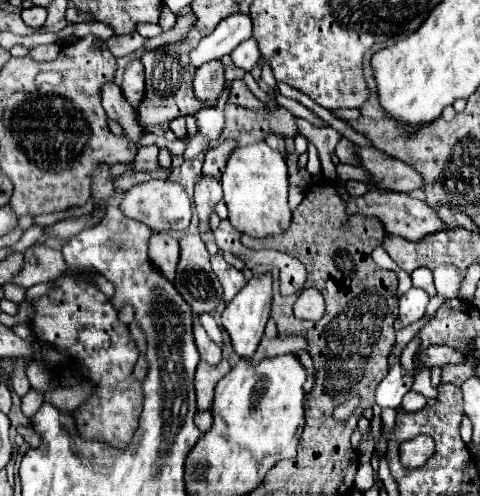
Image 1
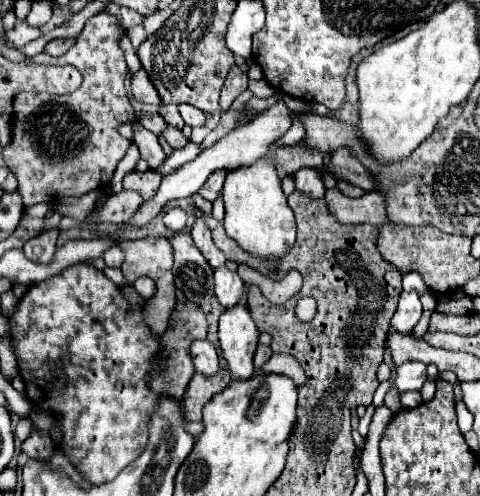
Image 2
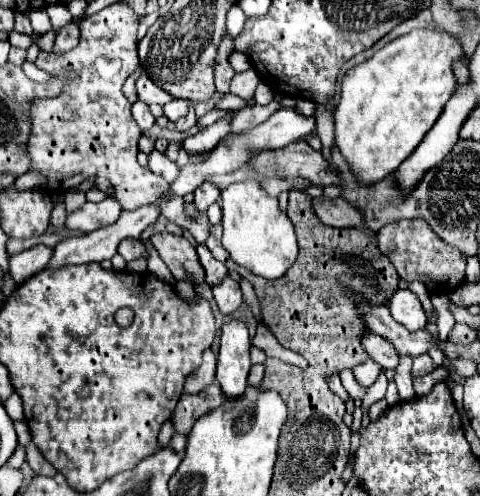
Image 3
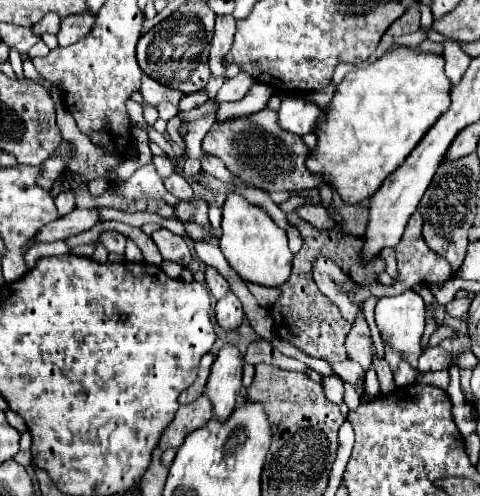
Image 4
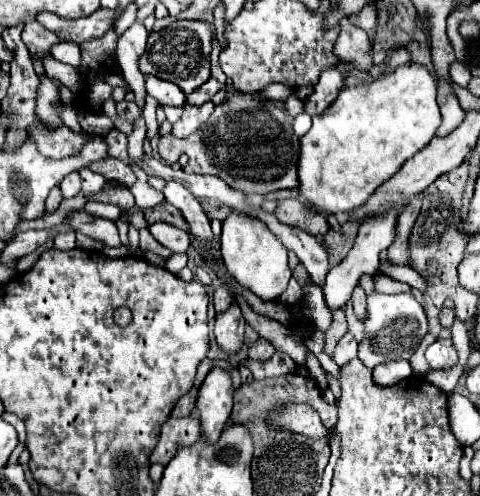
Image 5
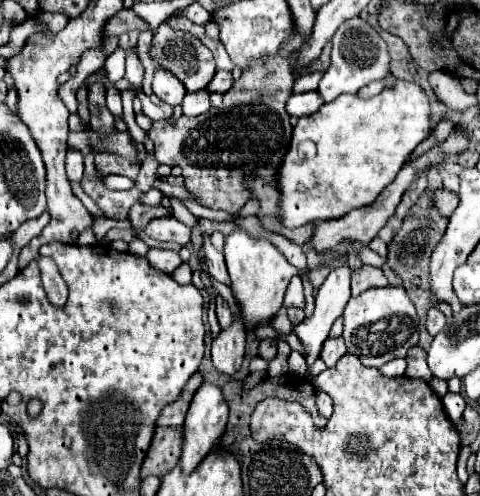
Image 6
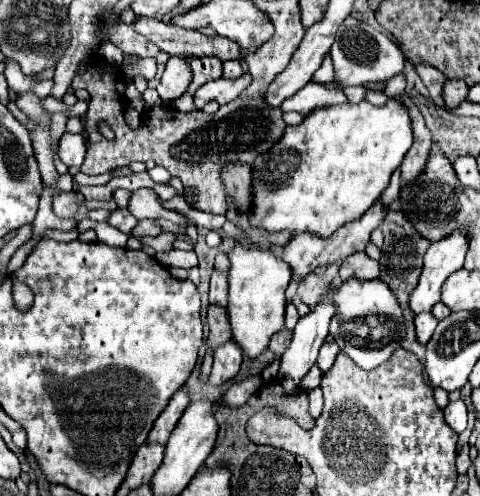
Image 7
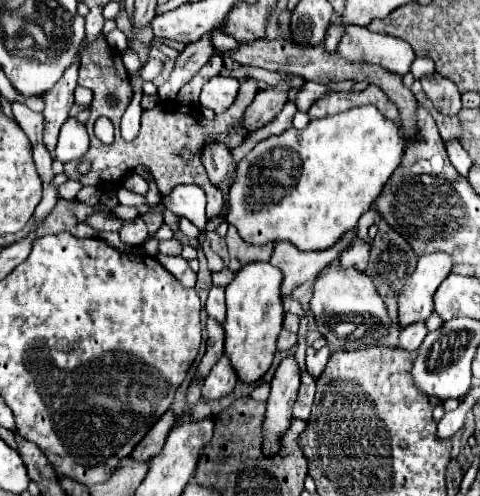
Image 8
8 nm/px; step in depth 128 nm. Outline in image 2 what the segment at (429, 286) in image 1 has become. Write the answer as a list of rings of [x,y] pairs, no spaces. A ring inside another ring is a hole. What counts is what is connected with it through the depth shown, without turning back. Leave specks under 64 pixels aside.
[[[410,272],[404,276],[404,290],[424,292],[424,290],[428,290],[428,286],[422,282],[422,276],[418,272]]]

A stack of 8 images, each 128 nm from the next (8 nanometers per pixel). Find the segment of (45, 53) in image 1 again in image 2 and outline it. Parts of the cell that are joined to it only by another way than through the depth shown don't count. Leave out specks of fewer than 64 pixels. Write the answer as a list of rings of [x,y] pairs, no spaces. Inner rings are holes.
[[[56,38],[56,40],[52,40],[52,42],[46,46],[46,54],[50,54],[50,56],[62,56],[74,42],[76,42],[74,38],[68,38],[68,40]]]

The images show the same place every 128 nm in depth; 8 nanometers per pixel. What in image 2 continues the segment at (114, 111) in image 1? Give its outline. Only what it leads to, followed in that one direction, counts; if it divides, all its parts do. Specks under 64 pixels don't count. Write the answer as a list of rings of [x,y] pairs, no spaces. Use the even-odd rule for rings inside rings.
[[[134,122],[134,142],[138,144],[140,156],[148,162],[150,170],[158,170],[164,164],[166,154],[162,150],[158,138],[152,132],[148,132],[146,128],[142,128],[138,122]]]

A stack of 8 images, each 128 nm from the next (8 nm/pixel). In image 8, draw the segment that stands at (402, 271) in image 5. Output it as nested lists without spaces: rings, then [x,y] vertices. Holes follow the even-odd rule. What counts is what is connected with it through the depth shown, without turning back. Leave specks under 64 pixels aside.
[[[268,262],[246,264],[234,280],[226,286],[226,340],[224,354],[232,358],[232,368],[236,368],[238,380],[244,384],[252,384],[260,380],[272,364],[276,354],[276,340],[282,330],[282,298],[280,298],[280,282],[282,274]]]

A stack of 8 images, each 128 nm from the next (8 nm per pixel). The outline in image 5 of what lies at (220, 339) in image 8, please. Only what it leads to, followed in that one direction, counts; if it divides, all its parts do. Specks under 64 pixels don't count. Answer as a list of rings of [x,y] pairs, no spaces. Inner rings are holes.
[[[228,286],[216,288],[216,292],[214,292],[214,308],[216,308],[216,312],[226,312],[230,304],[232,304],[230,288]]]

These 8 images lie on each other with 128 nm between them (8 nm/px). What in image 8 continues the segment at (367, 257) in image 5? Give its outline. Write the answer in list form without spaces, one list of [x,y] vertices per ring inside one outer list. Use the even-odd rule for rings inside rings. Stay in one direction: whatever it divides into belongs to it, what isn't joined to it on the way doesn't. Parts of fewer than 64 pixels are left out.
[[[292,356],[284,358],[270,384],[270,396],[266,402],[266,416],[262,424],[262,452],[264,456],[276,456],[280,452],[280,440],[292,420],[292,406],[300,388],[300,368]]]

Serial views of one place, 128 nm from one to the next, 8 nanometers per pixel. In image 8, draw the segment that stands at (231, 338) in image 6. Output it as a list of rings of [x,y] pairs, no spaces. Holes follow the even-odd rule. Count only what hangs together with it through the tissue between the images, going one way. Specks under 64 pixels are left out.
[[[222,356],[218,360],[218,364],[212,368],[212,372],[206,376],[206,380],[202,384],[202,396],[206,400],[224,398],[234,390],[236,382],[238,382],[238,378],[236,378],[234,368],[230,366],[230,360],[226,356]]]

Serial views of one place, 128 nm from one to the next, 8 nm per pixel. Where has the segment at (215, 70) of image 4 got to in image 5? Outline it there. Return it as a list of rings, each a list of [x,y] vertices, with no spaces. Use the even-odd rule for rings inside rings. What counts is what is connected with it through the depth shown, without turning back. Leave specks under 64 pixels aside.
[[[218,4],[214,8],[214,24],[216,24],[216,32],[218,32],[218,40],[220,40],[220,44],[224,46],[224,6],[222,4]]]

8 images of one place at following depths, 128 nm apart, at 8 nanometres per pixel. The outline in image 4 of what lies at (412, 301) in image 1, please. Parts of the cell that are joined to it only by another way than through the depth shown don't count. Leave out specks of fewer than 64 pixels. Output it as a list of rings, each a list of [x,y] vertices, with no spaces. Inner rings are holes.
[[[414,290],[398,296],[386,296],[376,302],[374,320],[382,340],[392,340],[404,360],[418,372],[416,360],[422,352],[420,338],[424,332],[424,300]]]

